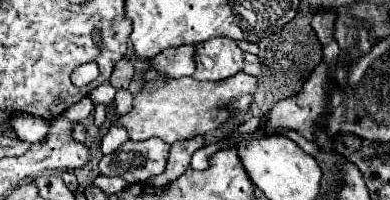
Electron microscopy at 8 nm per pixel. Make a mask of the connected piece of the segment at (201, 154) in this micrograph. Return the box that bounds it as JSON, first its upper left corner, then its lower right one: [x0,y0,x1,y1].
[191,143,221,169]

